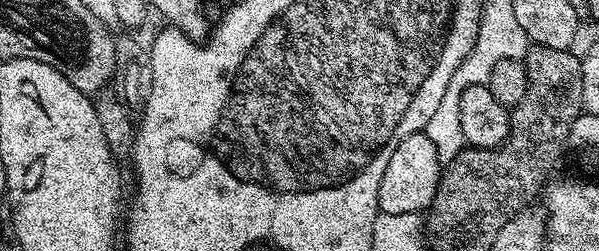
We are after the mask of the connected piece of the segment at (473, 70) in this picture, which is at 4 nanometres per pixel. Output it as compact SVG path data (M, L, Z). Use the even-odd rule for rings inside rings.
M525 29L522 31L483 31L483 35L477 33L475 40L478 41L479 47L473 45L473 49L466 58L467 67L463 67L463 71L459 71L459 75L453 73L455 83L450 83L451 91L445 91L445 97L441 97L441 105L437 105L437 110L433 112L433 117L429 117L425 128L429 141L433 141L433 145L437 145L437 153L440 160L443 161L454 159L459 151L462 151L465 147L463 134L461 133L461 93L465 89L469 89L469 85L486 83L489 73L493 69L493 65L497 65L497 61L505 61L506 59L524 60L529 48L529 40Z

